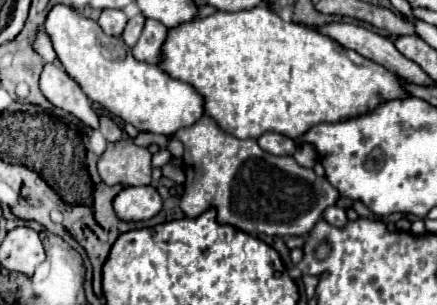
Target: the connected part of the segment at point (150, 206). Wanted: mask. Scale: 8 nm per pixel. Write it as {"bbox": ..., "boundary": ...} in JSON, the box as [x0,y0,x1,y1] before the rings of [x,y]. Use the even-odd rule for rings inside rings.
{"bbox":[112,186,162,222],"boundary":[[[128,186],[112,202],[114,212],[124,222],[142,222],[156,216],[162,208],[162,198],[154,186]]]}

